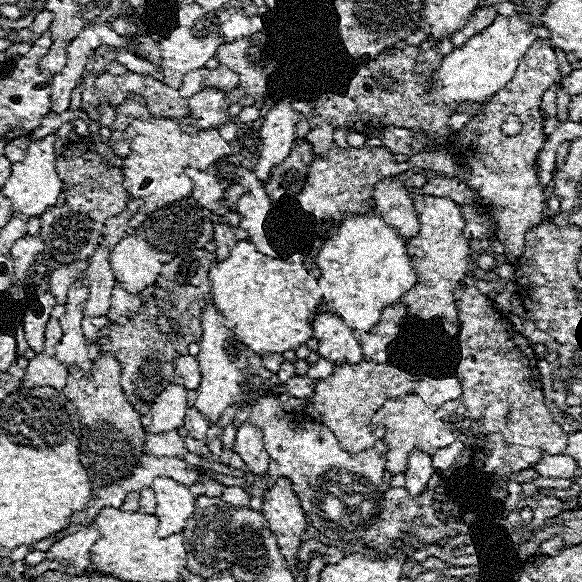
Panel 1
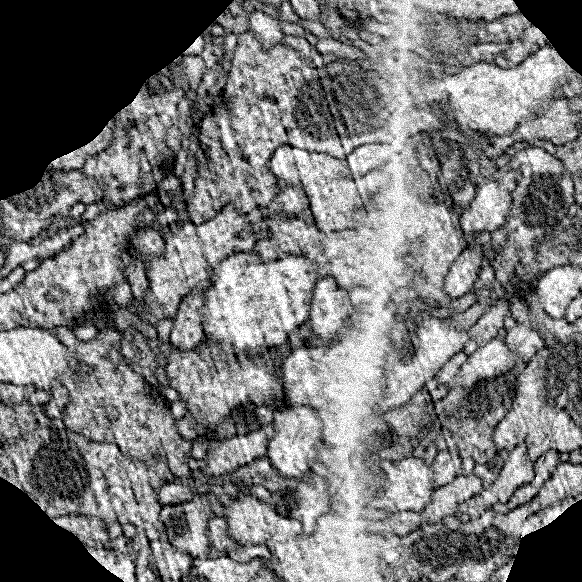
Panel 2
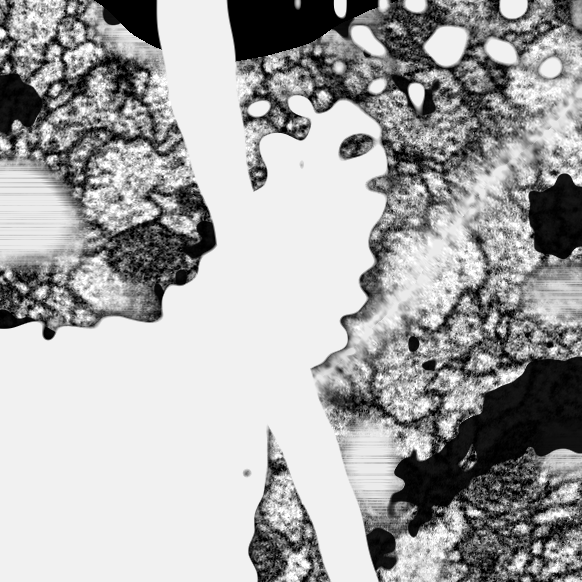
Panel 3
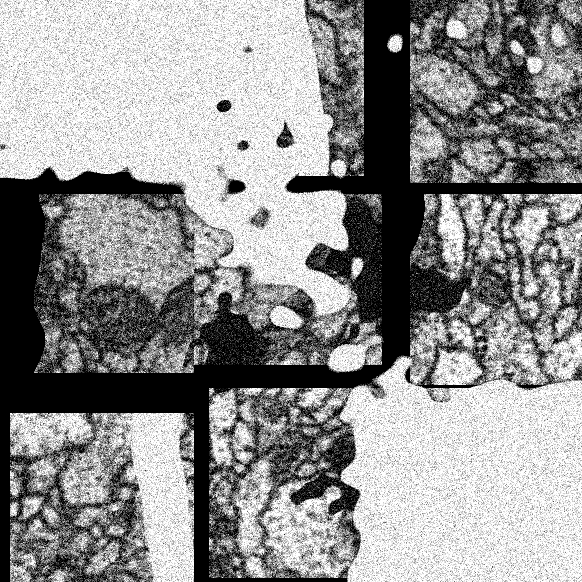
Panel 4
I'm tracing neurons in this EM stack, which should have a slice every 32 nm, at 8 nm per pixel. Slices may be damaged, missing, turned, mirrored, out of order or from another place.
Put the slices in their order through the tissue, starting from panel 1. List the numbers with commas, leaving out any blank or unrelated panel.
1, 2, 3, 4

